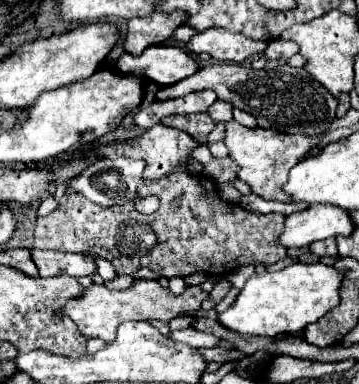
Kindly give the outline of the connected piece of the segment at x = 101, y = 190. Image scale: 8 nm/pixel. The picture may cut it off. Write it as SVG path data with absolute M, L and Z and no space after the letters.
M116 156L116 158L102 158L96 164L88 166L82 174L78 174L76 178L70 180L70 184L64 184L58 188L58 192L54 194L54 198L60 198L64 194L64 188L72 188L74 192L80 192L82 196L86 196L88 200L92 200L94 204L100 206L118 206L118 204L126 204L138 198L138 186L144 182L142 180L142 172L144 172L146 164L144 160L136 160L130 156Z

